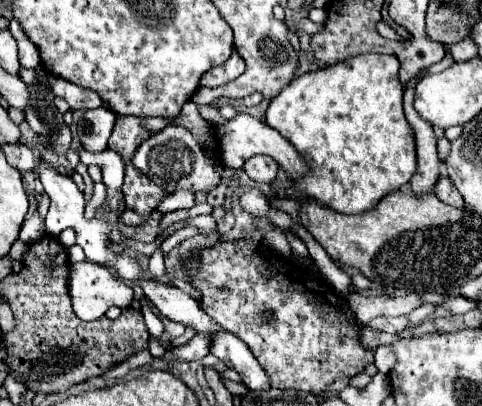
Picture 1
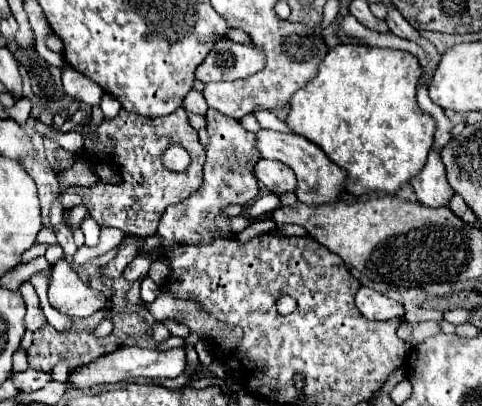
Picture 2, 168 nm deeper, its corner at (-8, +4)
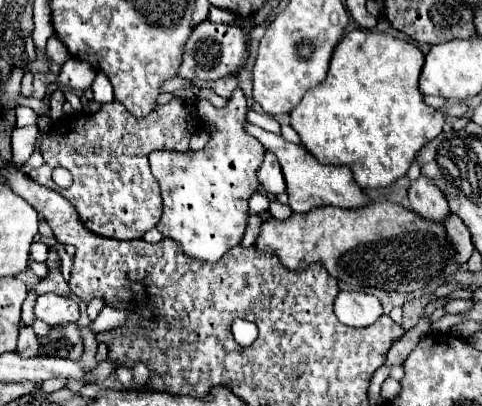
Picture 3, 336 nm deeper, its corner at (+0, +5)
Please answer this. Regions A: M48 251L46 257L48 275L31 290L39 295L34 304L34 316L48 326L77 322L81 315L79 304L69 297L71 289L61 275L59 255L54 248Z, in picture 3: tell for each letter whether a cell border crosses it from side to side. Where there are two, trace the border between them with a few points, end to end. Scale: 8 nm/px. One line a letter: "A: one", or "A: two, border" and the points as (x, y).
A: two, border (39, 296), (51, 291), (68, 297)

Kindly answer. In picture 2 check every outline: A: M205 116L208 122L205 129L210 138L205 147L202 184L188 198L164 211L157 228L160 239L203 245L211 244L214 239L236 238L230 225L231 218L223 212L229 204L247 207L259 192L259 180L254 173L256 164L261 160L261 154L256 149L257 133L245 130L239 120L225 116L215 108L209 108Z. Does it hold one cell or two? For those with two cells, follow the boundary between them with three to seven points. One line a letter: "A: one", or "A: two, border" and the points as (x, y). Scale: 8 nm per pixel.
A: one

